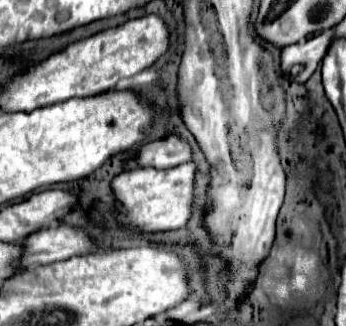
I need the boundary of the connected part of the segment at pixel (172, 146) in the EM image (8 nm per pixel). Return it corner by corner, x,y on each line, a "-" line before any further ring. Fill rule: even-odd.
171,134
163,140
143,144
135,156
135,160
141,166
153,166
153,168
173,168
177,164
189,162
191,158
193,158
193,148
179,134

